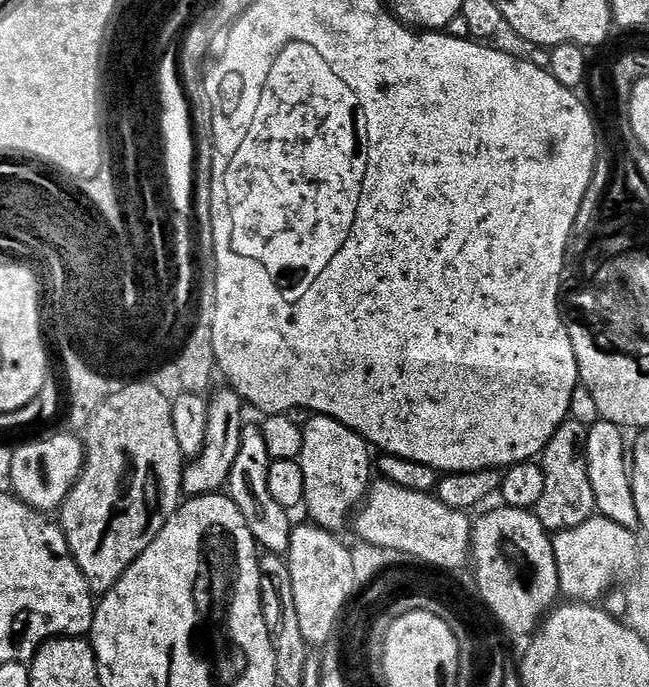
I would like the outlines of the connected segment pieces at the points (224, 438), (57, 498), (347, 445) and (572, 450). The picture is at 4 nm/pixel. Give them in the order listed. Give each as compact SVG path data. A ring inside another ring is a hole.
M224 386L221 392L215 392L211 393L208 400L209 422L206 425L204 448L184 470L183 495L188 498L219 493L227 485L234 458L238 458L238 446L242 442L242 430L246 423L245 401L228 386Z
M65 431L57 436L48 436L45 440L32 440L21 448L17 447L13 454L11 491L22 502L45 514L55 513L59 509L84 468L83 439L71 431Z
M319 414L311 419L309 424L303 425L304 441L299 458L302 478L306 478L303 507L308 508L307 519L311 523L327 532L340 534L347 524L349 527L350 517L368 494L374 479L374 452L367 440L342 422Z
M569 418L552 435L542 453L545 486L534 511L549 533L555 534L564 532L567 528L582 526L582 522L597 515L594 489L590 484L587 466L587 434L586 425Z

